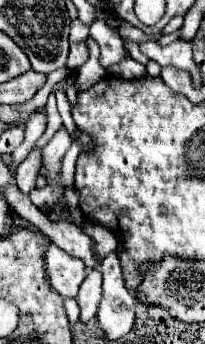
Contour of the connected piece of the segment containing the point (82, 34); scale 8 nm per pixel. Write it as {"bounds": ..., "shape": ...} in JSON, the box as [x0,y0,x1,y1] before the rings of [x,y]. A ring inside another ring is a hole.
{"bounds":[69,18,91,43],"shape":[[[78,18],[73,20],[69,29],[69,42],[80,43],[80,41],[85,41],[89,36],[88,30],[90,25],[91,22],[83,24]]]}

